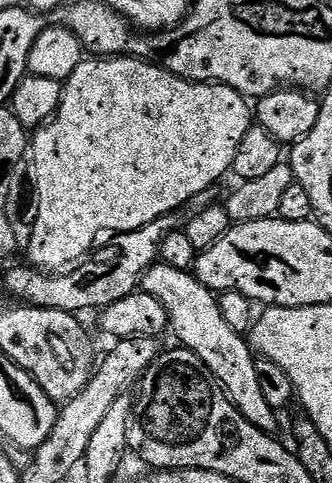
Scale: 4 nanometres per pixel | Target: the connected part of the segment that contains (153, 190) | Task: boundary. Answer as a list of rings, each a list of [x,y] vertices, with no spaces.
[[[110,56],[108,58],[85,58],[61,89],[61,105],[57,107],[57,115],[48,124],[36,129],[31,136],[31,160],[33,156],[33,184],[37,187],[37,217],[33,220],[33,233],[29,236],[28,263],[35,269],[46,273],[56,273],[68,269],[78,262],[84,261],[87,254],[95,248],[93,239],[100,232],[120,234],[134,232],[160,216],[176,213],[177,208],[184,209],[195,194],[210,191],[216,180],[221,180],[232,169],[235,162],[235,150],[239,150],[239,142],[243,142],[243,134],[251,127],[251,104],[246,97],[226,84],[212,82],[194,82],[184,80],[171,74],[159,64],[135,56]]]

